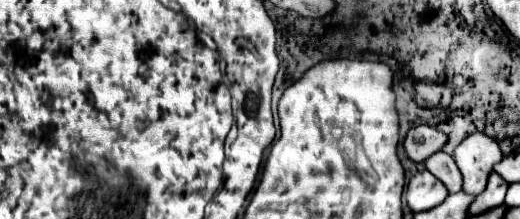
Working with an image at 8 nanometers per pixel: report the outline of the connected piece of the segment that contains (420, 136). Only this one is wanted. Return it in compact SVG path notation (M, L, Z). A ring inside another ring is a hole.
M420 125L420 127L414 127L408 131L404 149L412 161L420 163L420 161L426 161L432 153L442 151L442 147L446 143L448 143L448 137L442 131L430 127L430 125Z

